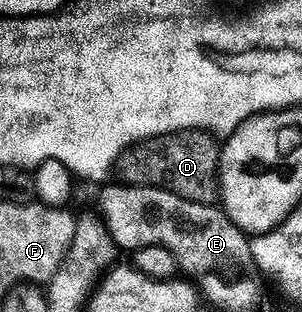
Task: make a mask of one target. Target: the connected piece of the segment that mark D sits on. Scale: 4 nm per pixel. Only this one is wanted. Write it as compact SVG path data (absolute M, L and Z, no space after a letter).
M173 130L156 138L143 138L122 151L116 163L116 174L128 186L161 186L184 200L214 204L220 198L219 149L219 139L208 130Z

